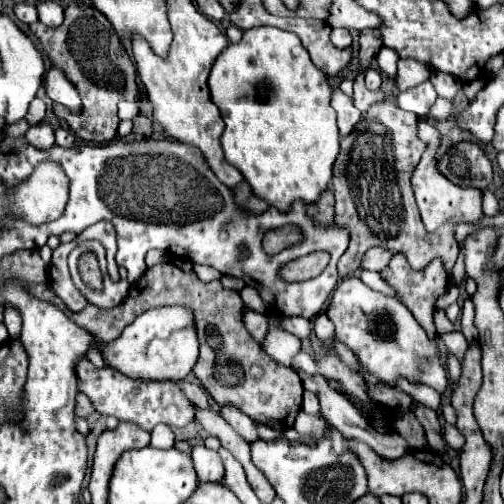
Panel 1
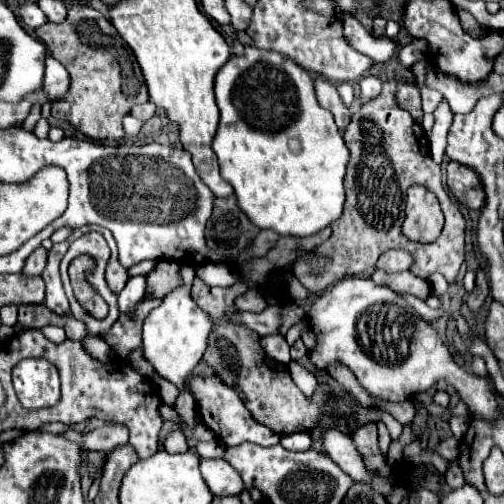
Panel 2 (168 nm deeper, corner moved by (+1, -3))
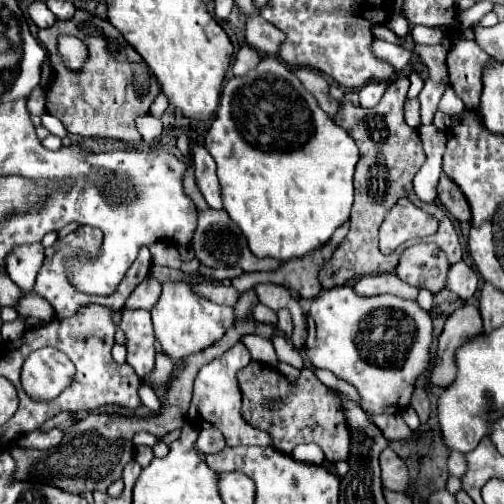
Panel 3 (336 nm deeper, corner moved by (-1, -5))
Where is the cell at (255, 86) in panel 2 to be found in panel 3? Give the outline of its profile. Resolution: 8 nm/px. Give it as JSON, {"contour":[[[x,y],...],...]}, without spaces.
{"contour":[[[262,57],[244,77],[226,81],[216,119],[204,141],[218,165],[224,209],[240,227],[254,255],[288,261],[304,257],[308,251],[326,243],[332,233],[350,217],[354,201],[352,175],[358,163],[358,147],[346,131],[334,123],[304,89],[296,73],[278,57]]]}

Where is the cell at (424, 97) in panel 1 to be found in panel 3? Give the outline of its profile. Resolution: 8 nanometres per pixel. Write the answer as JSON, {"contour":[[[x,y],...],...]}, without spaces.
{"contour":[[[452,87],[446,89],[446,93],[444,93],[444,97],[442,97],[440,105],[438,105],[438,111],[446,113],[446,115],[456,115],[456,113],[464,111],[464,103],[460,101],[460,97],[456,97]]]}

